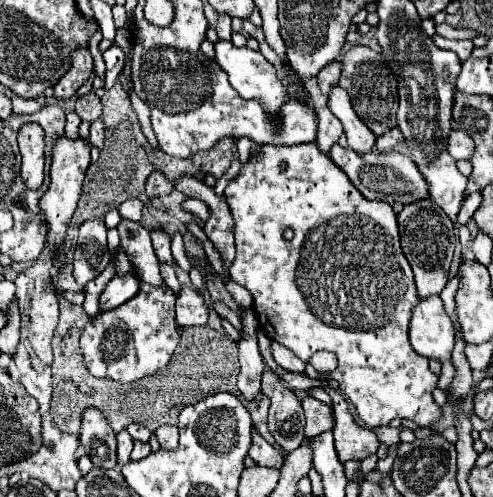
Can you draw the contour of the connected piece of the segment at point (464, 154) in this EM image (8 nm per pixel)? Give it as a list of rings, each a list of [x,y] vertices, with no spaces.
[[[452,130],[448,152],[454,156],[454,160],[470,160],[470,154],[474,154],[474,140],[464,130]]]

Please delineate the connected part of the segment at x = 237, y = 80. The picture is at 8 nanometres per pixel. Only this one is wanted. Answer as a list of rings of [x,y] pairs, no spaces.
[[[218,40],[214,50],[216,50],[216,58],[214,60],[228,74],[232,88],[238,90],[238,94],[242,98],[246,98],[246,100],[258,100],[262,104],[262,108],[266,110],[266,114],[270,118],[276,118],[280,114],[284,102],[286,102],[286,88],[278,80],[276,68],[260,52],[254,52],[254,50],[246,48],[246,46],[244,48],[236,48],[232,42]]]

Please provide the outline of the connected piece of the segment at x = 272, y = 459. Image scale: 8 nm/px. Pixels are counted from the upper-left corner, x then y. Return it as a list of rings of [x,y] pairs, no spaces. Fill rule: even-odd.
[[[256,428],[252,430],[252,444],[250,444],[248,456],[250,456],[256,464],[260,464],[260,466],[282,468],[282,464],[284,464],[284,458],[280,456],[280,452],[274,450],[274,448],[260,436],[260,432],[258,432]]]

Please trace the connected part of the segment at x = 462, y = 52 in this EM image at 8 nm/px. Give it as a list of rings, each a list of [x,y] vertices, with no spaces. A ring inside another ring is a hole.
[[[434,34],[434,36],[432,36],[432,42],[434,42],[438,48],[454,50],[462,62],[464,62],[464,60],[472,54],[472,50],[474,50],[474,46],[472,46],[470,40],[446,40],[446,38]]]

